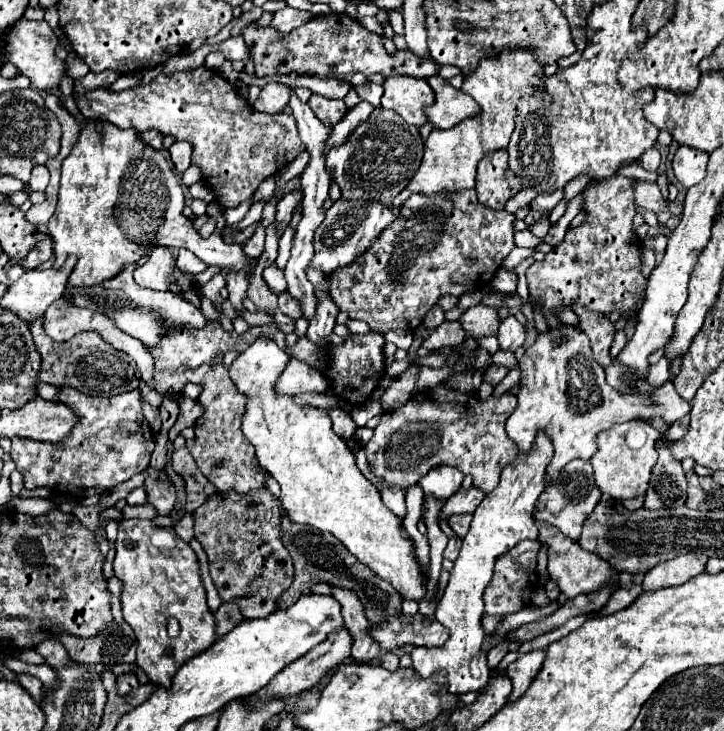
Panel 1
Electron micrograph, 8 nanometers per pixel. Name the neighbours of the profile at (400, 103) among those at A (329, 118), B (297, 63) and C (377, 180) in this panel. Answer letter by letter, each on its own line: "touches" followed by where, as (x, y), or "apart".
A: apart
B: touches (406, 75)
C: touches (399, 116)

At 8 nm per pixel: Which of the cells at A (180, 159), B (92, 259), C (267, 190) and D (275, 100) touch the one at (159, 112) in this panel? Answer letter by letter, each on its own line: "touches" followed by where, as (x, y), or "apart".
A: touches (191, 146)
B: touches (115, 124)
C: touches (261, 182)
D: touches (265, 112)

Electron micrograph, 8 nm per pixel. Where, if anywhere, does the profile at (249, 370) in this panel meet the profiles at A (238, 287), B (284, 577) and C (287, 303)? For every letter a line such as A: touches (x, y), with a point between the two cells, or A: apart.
A: apart
B: touches (281, 505)
C: apart

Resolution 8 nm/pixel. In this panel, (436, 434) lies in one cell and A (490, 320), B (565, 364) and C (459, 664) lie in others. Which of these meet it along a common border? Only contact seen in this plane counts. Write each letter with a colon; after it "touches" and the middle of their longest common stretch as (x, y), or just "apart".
A: apart
B: touches (505, 423)
C: touches (501, 473)

